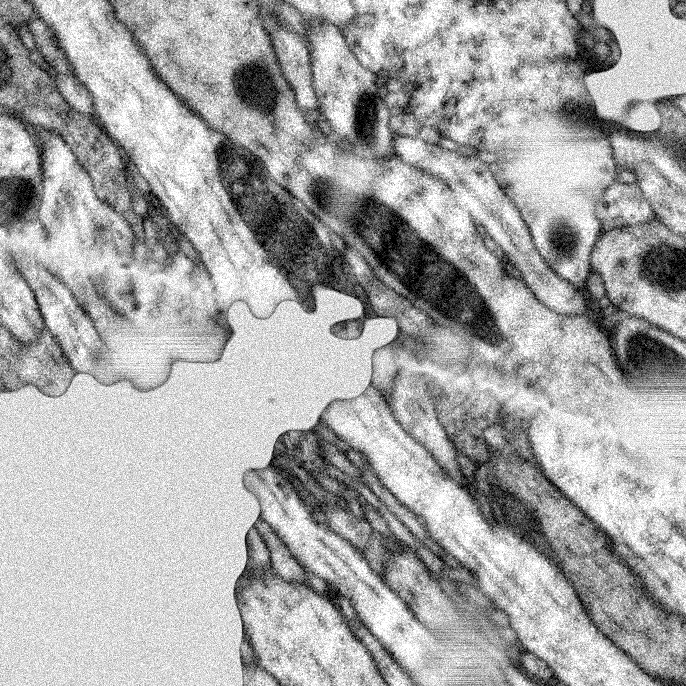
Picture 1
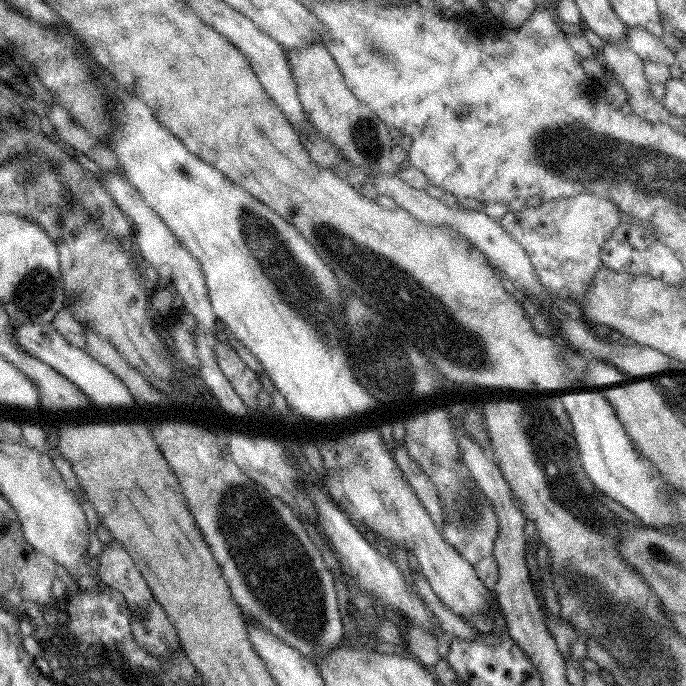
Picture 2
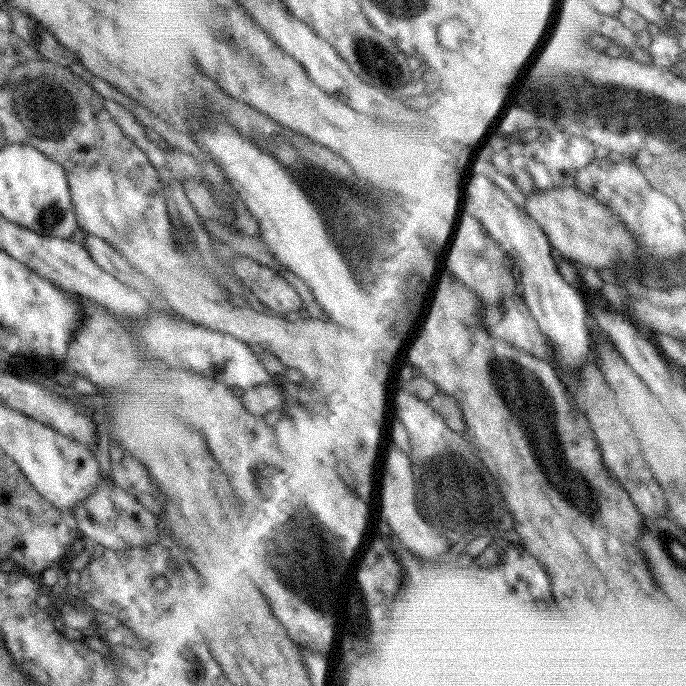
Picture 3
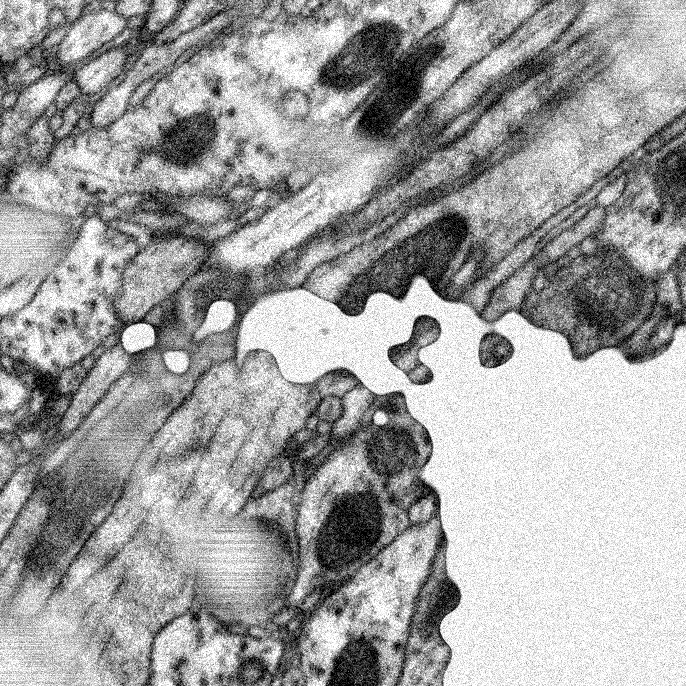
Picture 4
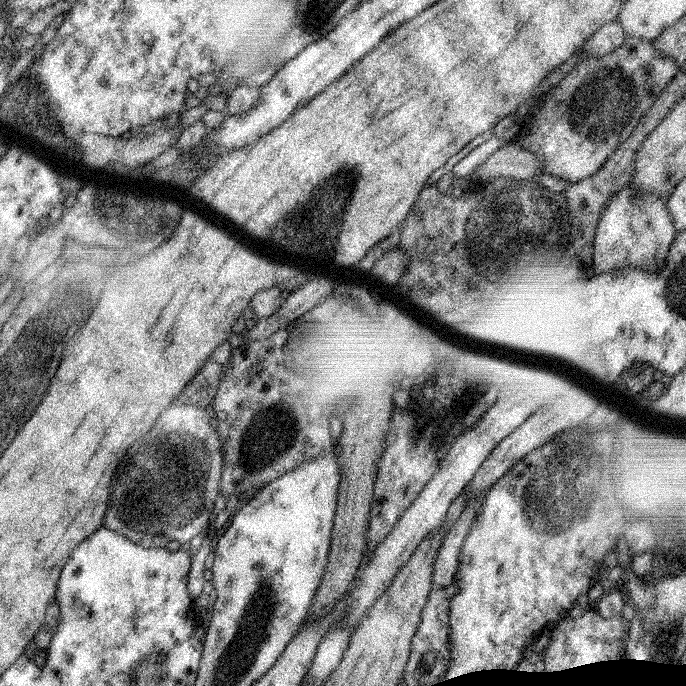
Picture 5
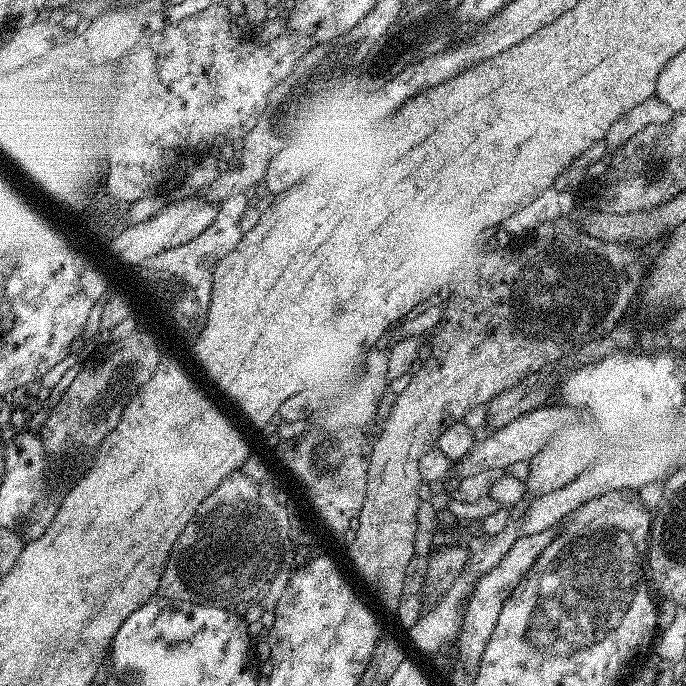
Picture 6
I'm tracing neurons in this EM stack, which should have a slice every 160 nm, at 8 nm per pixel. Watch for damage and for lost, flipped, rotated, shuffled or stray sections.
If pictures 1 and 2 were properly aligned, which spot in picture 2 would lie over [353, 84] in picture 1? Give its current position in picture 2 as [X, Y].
[365, 133]

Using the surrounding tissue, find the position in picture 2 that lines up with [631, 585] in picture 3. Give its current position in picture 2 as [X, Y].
[640, 602]

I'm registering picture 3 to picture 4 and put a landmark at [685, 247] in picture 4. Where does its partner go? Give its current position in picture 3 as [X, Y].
[52, 180]

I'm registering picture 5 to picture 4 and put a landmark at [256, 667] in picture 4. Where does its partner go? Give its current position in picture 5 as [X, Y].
[172, 578]

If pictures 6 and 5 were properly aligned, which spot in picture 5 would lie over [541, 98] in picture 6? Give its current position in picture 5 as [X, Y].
[490, 33]

